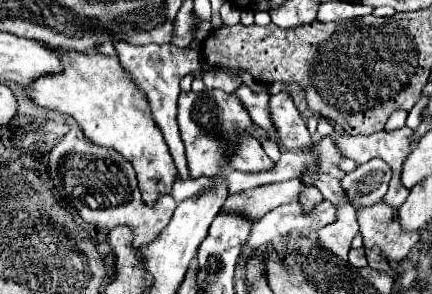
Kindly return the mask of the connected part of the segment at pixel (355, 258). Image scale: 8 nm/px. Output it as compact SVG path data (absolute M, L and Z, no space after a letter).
M350 248L350 252L348 252L348 260L350 260L350 264L356 266L356 268L362 268L362 266L368 264L366 254L364 254L364 248L358 248L358 250Z

